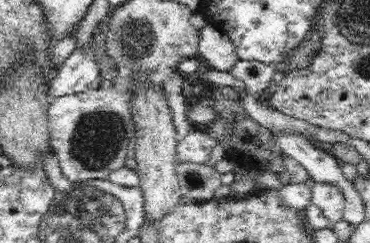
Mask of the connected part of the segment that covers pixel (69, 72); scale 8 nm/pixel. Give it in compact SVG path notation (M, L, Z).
M91 45L86 50L79 52L75 50L63 64L61 69L57 70L55 77L48 80L47 95L50 99L65 97L72 93L81 93L91 91L99 86L100 71L97 62L94 59L93 49Z

